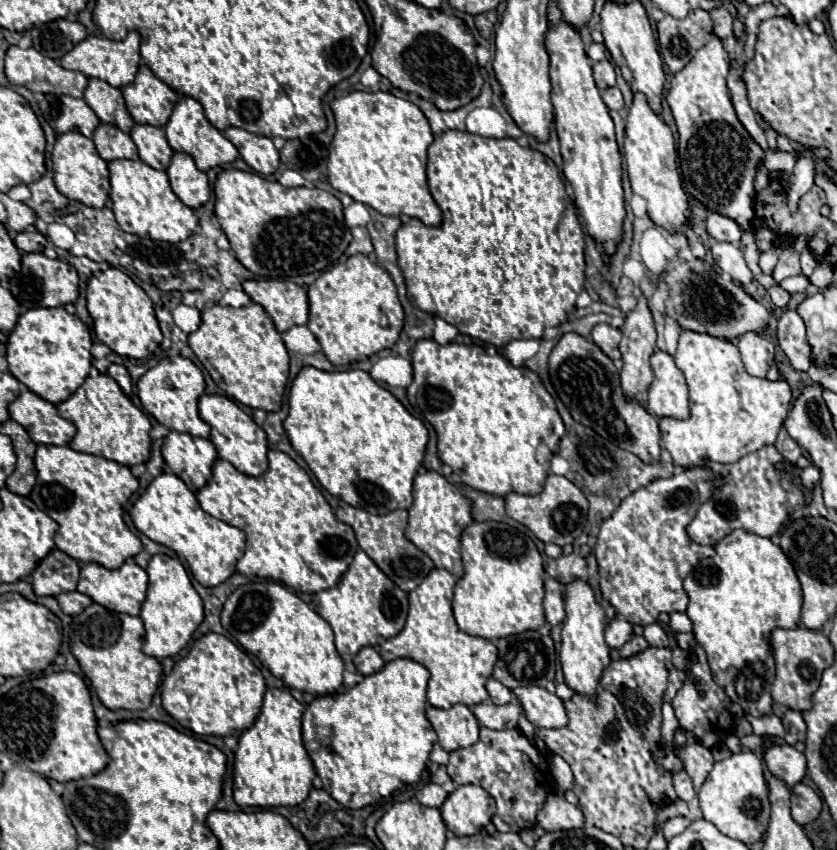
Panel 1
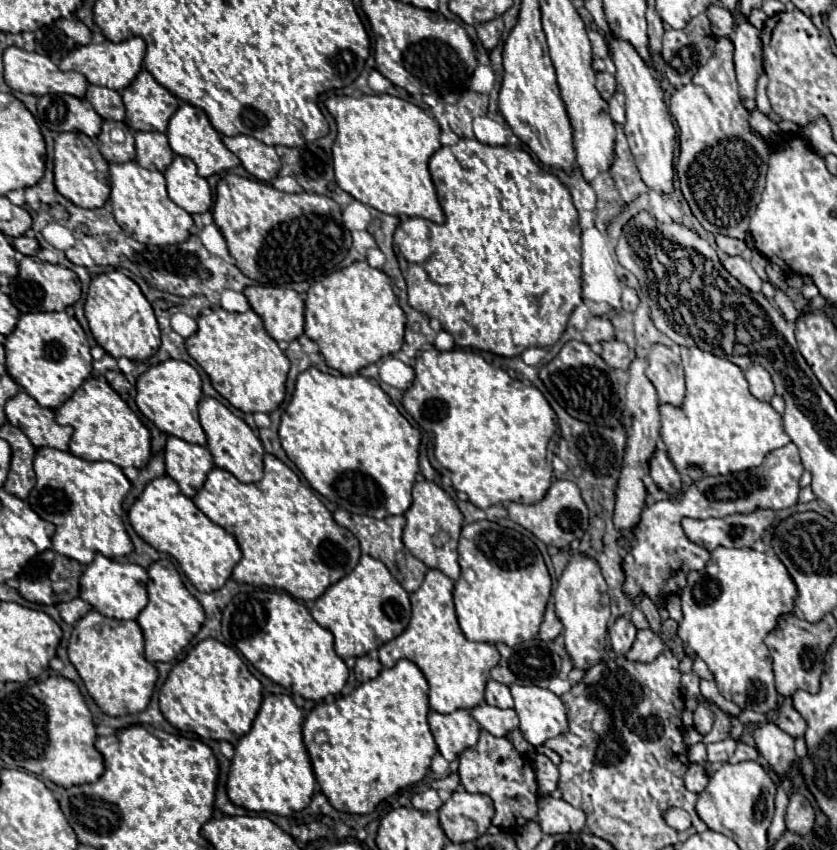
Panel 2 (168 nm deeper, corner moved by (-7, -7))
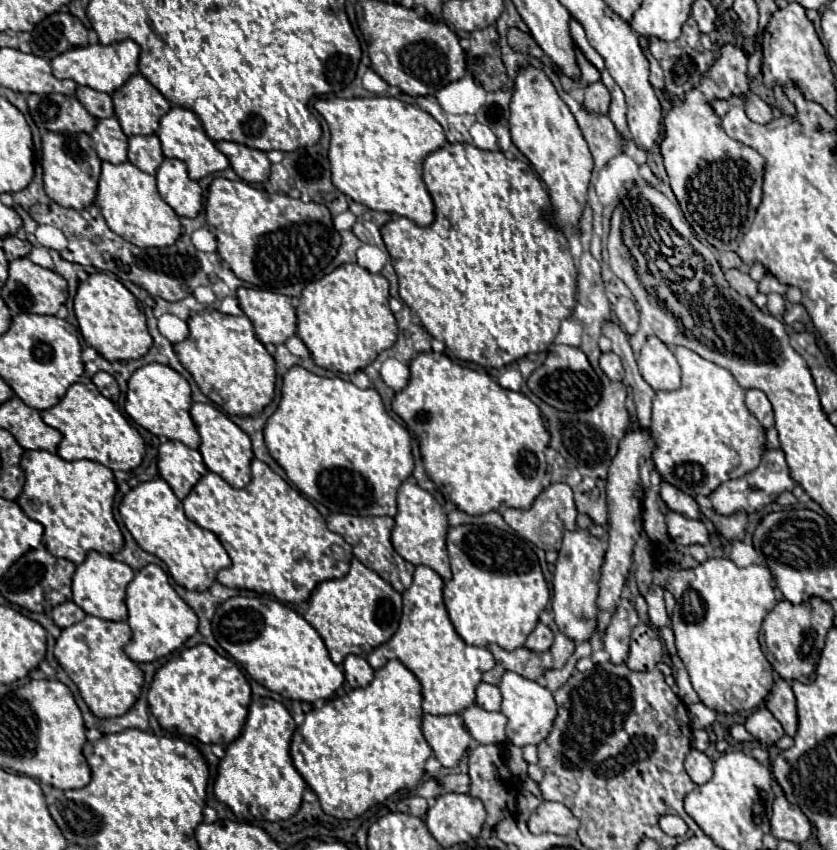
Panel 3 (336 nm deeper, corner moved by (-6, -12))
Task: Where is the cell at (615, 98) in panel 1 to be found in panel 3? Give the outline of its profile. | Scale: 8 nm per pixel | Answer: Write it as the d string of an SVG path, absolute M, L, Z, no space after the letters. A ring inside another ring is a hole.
M604 70L602 72L602 82L604 86L610 90L612 94L612 104L610 104L610 120L614 122L614 126L618 126L618 130L622 130L622 134L628 134L628 126L626 126L626 100L624 100L624 94L620 90L620 86L612 80L612 76Z

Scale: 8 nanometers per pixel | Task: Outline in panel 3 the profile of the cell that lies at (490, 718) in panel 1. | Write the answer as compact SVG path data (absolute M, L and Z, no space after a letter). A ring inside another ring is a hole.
M470 706L462 712L462 720L476 742L504 744L506 742L506 716L502 712L488 712L480 706Z

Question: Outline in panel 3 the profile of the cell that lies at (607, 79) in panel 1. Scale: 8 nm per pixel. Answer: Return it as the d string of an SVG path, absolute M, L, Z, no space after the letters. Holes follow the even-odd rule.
M594 82L594 86L586 86L584 106L598 114L608 114L610 108L610 92L602 82Z

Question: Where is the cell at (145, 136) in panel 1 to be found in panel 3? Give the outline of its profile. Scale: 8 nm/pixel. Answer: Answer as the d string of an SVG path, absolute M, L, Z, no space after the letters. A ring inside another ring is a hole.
M156 134L150 136L130 136L128 140L128 162L138 166L142 172L156 174L158 166L162 164L164 154Z

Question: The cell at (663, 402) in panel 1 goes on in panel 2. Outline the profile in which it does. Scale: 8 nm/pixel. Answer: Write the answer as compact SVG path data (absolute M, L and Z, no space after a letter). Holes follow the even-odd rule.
M655 343L651 345L647 361L649 365L645 375L657 389L659 401L669 405L681 405L685 395L685 375L681 357L673 349Z

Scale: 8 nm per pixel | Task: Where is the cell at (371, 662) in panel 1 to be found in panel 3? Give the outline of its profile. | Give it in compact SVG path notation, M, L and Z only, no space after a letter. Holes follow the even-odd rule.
M350 654L346 660L344 660L344 674L346 674L346 682L352 686L352 688L360 688L360 686L368 686L374 678L374 670L372 666L366 662L364 656L354 656Z

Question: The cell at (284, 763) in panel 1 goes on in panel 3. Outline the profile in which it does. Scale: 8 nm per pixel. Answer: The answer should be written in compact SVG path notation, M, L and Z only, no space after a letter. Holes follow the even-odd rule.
M254 696L244 730L226 748L226 756L220 760L218 778L214 782L216 798L238 818L252 820L254 816L256 820L278 822L288 820L298 812L306 782L290 758L290 740L294 730L296 722L282 702Z

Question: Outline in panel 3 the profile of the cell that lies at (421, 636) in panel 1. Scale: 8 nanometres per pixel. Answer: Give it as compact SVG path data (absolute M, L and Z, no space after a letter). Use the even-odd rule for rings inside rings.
M418 566L414 582L404 590L404 610L398 632L382 646L374 648L368 656L368 664L380 670L386 660L396 658L408 670L416 674L422 684L422 708L428 714L460 714L476 704L476 686L482 682L482 674L494 668L494 656L488 648L468 646L454 630L448 610L442 598L444 580L428 566Z

